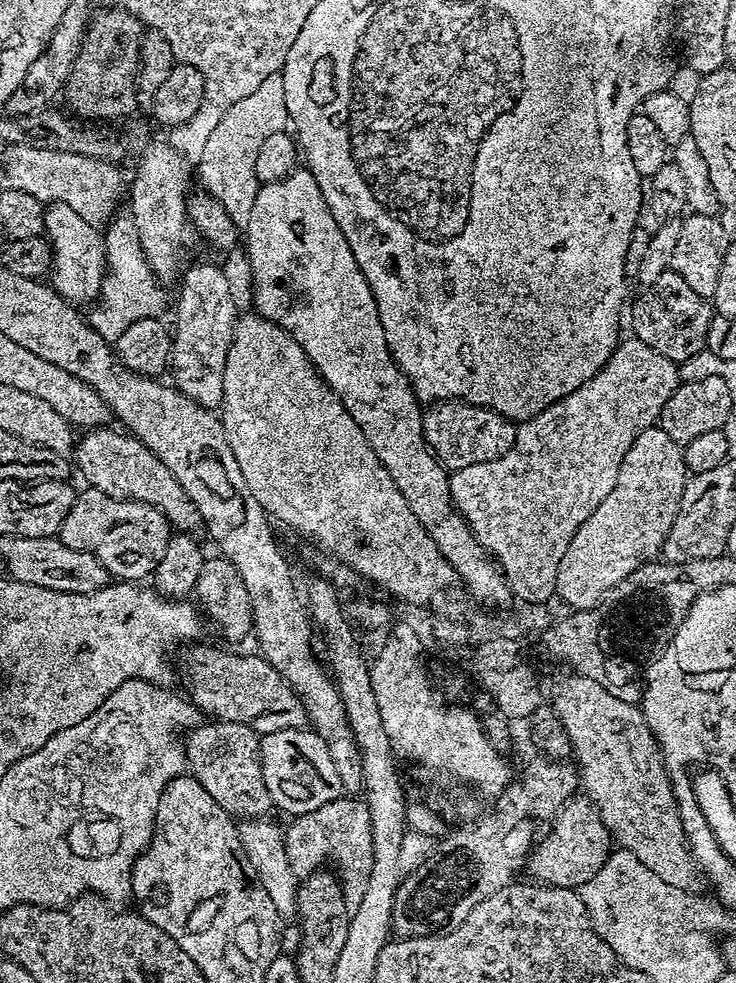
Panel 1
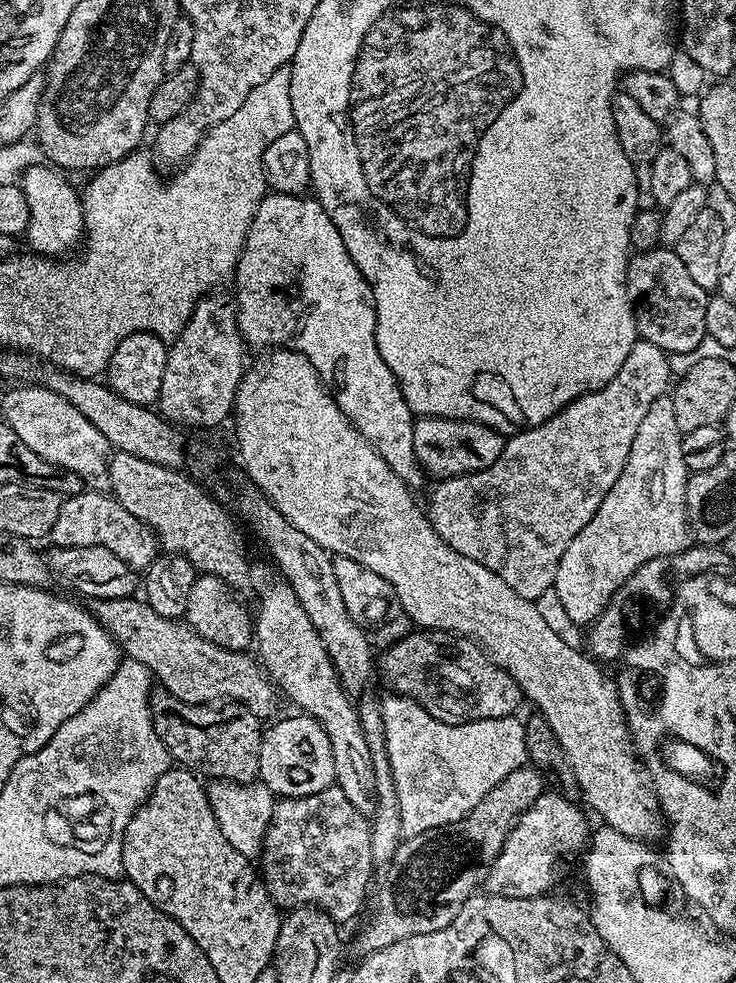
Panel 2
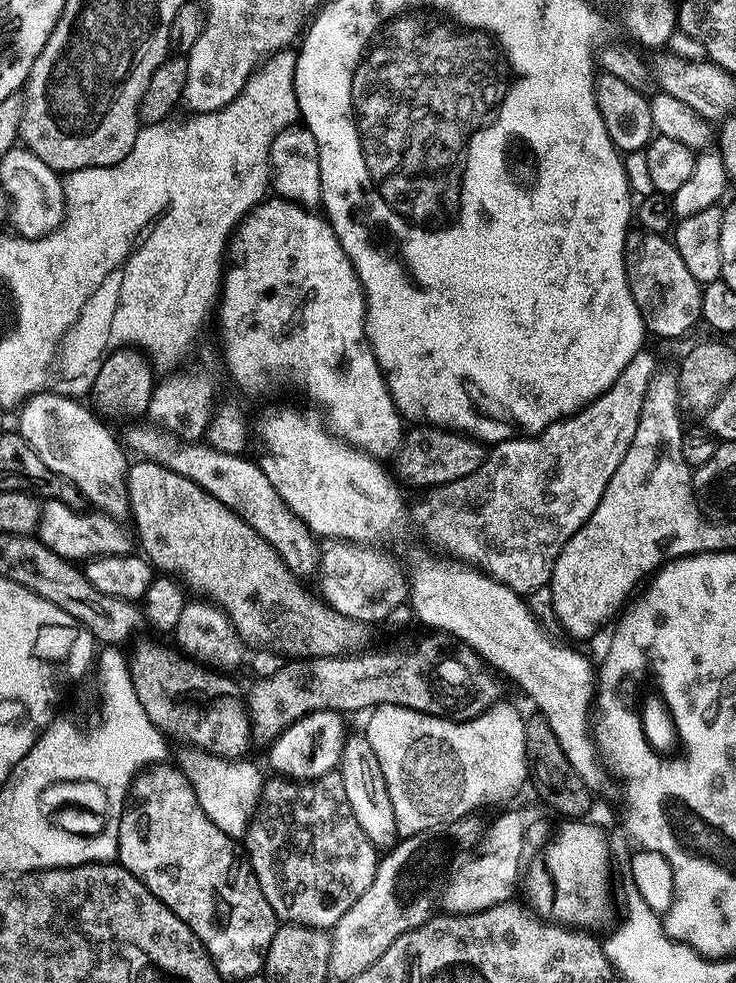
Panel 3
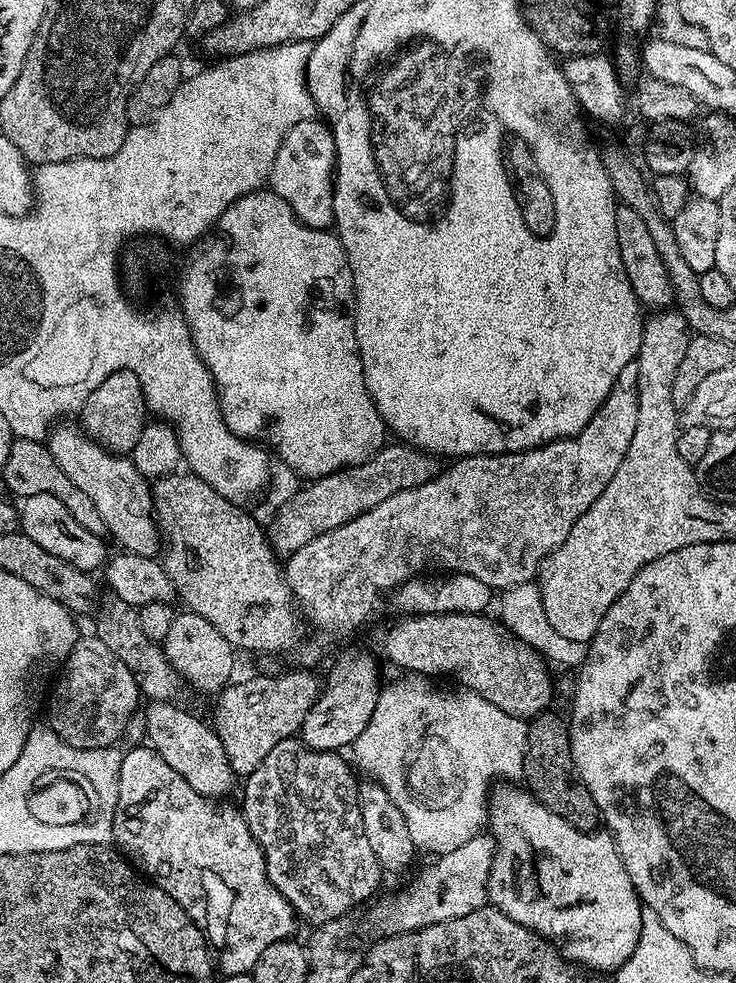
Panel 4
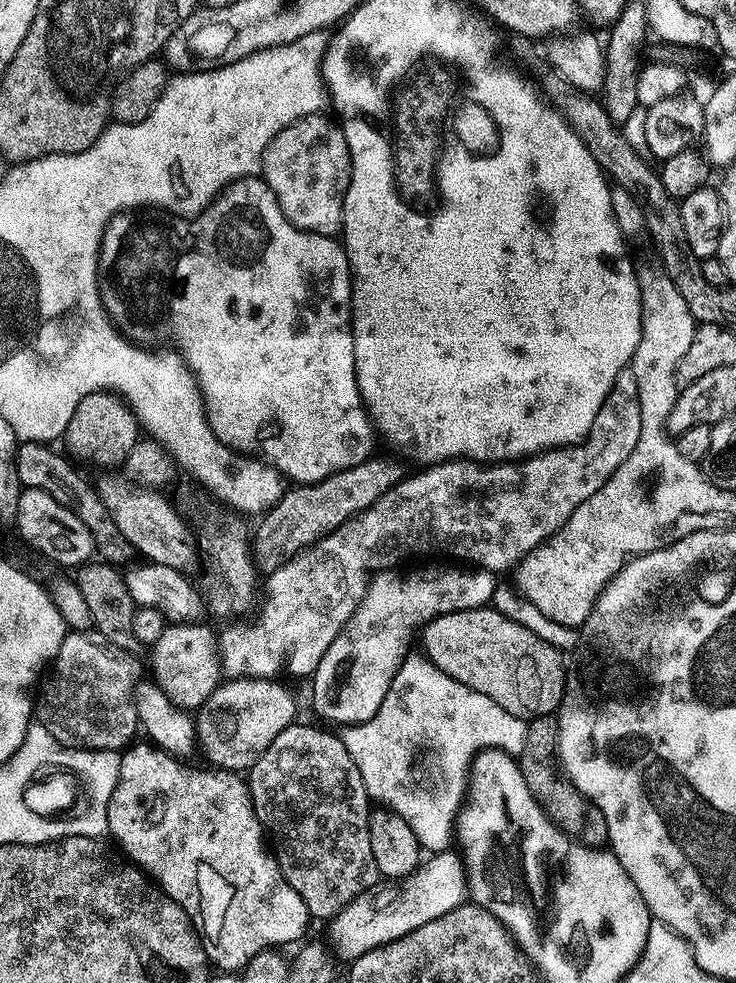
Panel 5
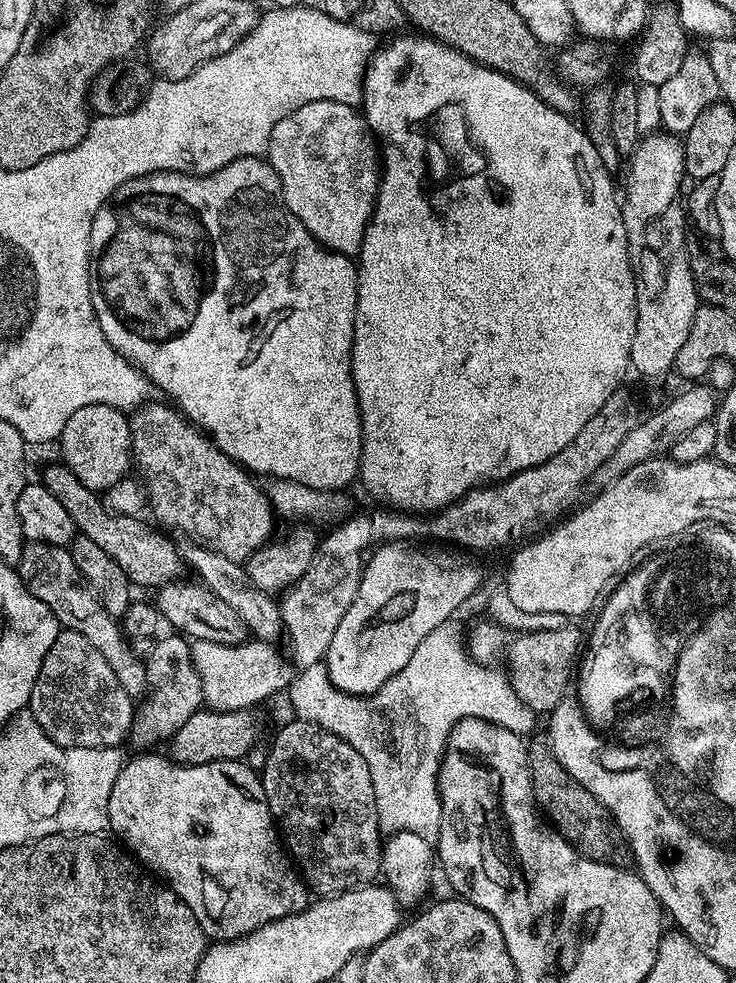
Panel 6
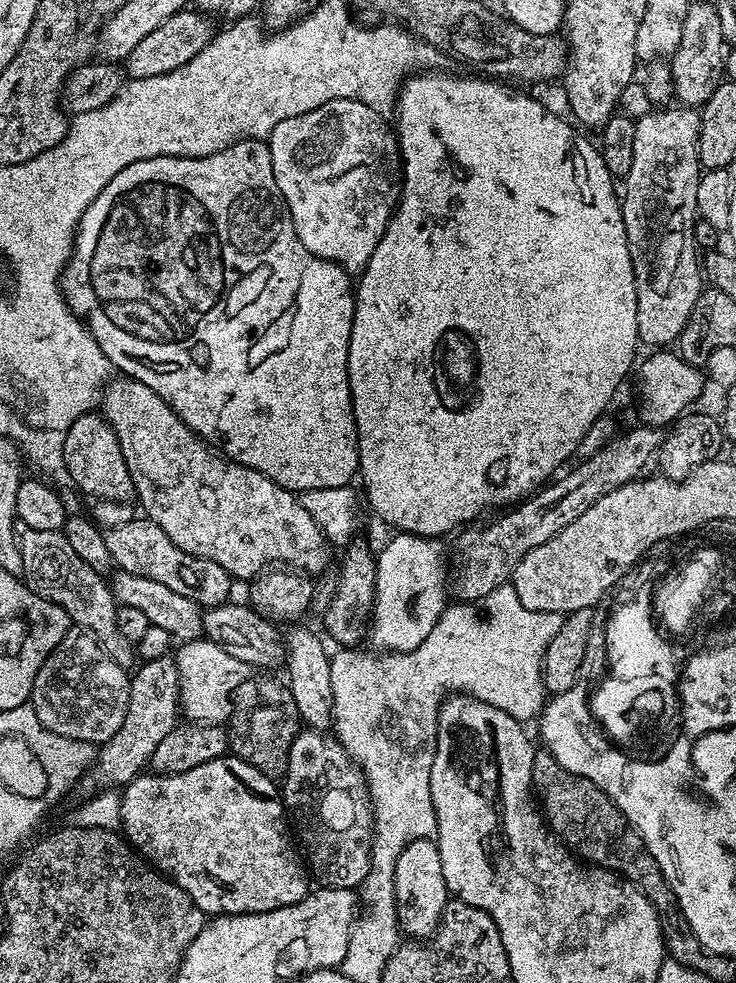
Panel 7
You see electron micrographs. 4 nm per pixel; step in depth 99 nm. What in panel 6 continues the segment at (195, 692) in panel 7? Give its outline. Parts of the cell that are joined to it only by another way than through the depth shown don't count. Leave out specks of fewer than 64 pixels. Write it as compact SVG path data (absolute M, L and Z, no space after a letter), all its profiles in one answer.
M255 638L243 644L219 644L205 640L192 640L192 661L198 670L198 678L202 682L204 691L204 704L209 709L218 712L239 712L251 709L251 704L260 704L263 700L271 698L275 692L283 693L294 679L293 669L288 669L288 664L276 653L277 645Z

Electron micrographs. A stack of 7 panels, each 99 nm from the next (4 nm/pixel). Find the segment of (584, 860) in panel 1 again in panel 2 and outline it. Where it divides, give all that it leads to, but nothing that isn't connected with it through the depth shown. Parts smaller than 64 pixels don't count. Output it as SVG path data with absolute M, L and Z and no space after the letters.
M545 790L538 799L532 803L527 812L523 812L516 826L510 830L498 858L492 863L488 871L486 888L491 895L505 896L506 898L534 898L553 891L556 879L560 876L560 863L567 856L575 852L583 853L590 840L590 827L584 817L585 809L575 800L568 800L555 790Z

